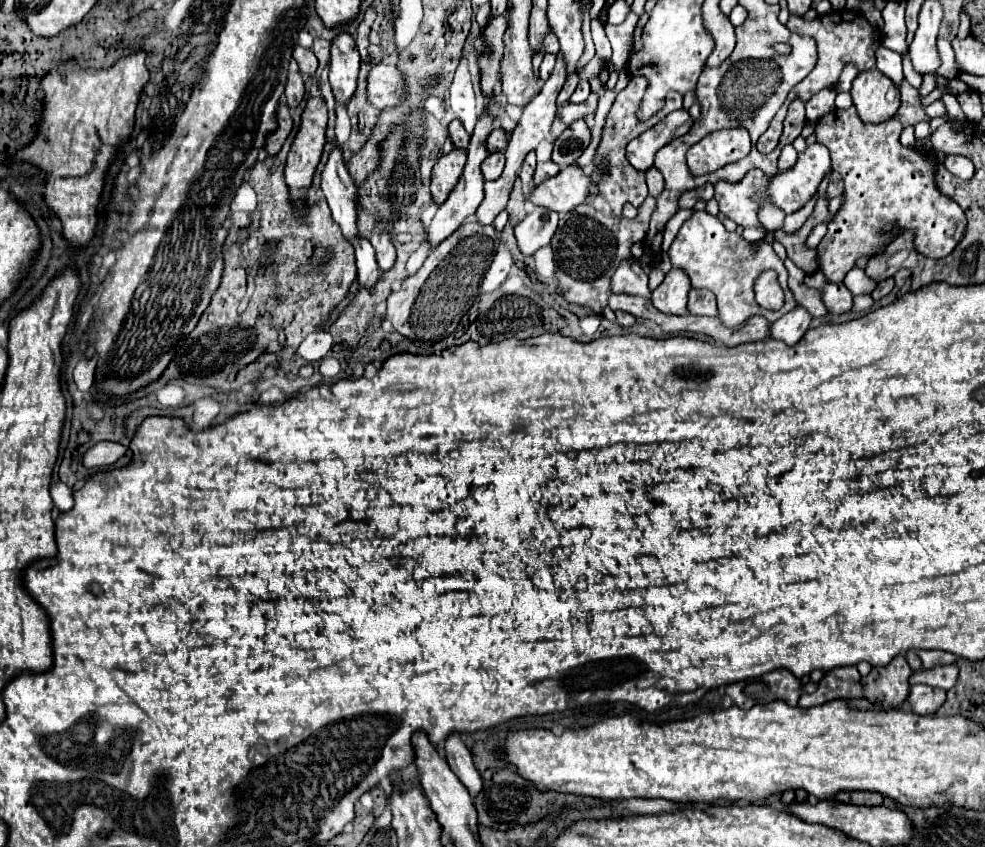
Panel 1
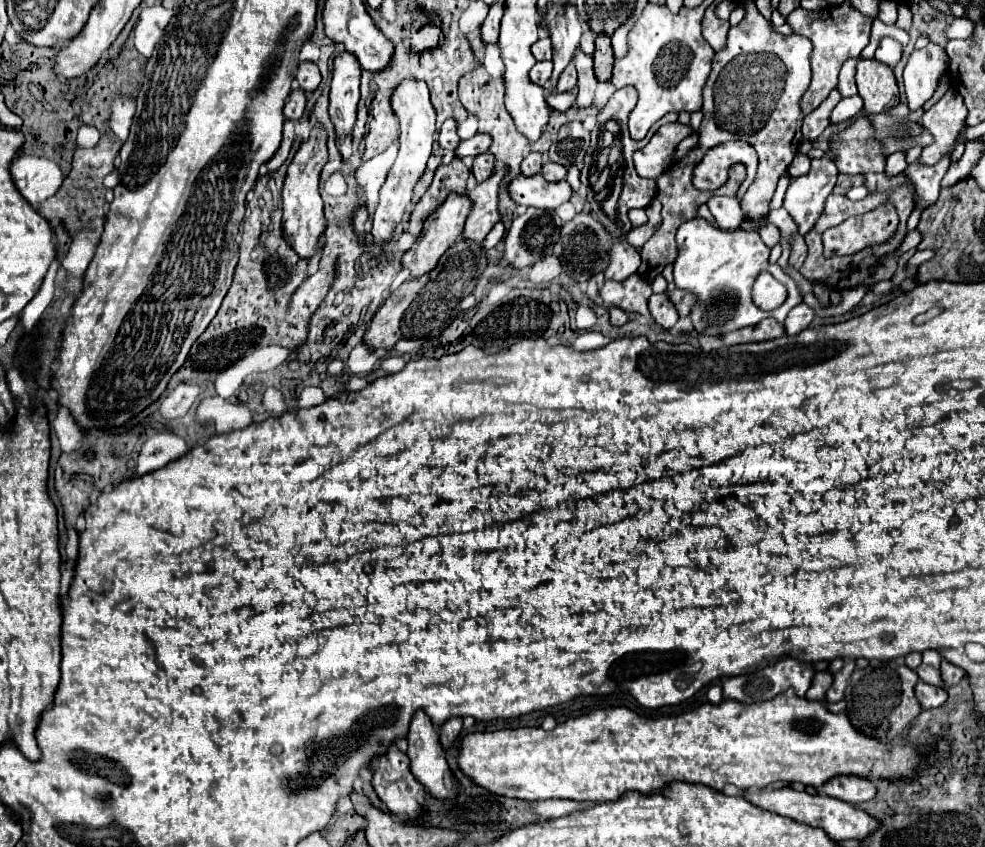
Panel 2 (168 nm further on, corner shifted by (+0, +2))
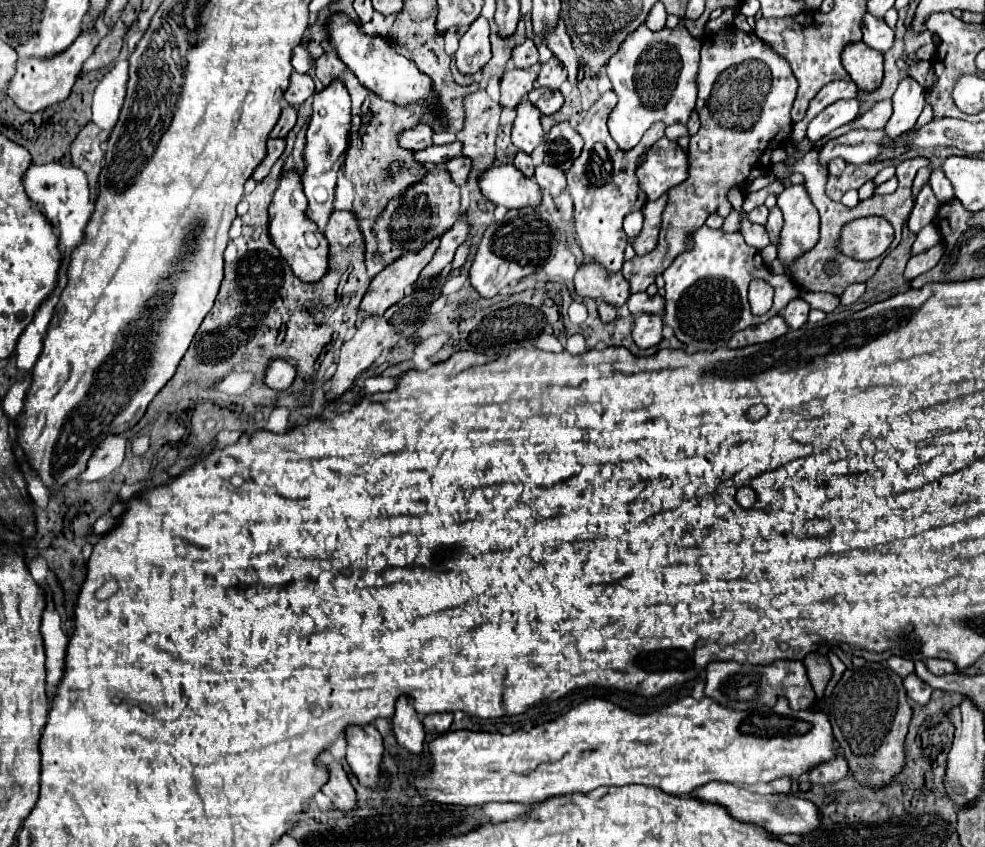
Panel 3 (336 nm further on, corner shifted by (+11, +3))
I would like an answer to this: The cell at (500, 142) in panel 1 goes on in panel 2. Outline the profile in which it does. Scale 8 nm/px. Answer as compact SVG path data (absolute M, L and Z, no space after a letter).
M477 133L475 137L467 139L467 141L461 141L457 151L455 151L455 157L477 157L479 153L485 153L491 145L491 137L489 135L483 135L483 133Z

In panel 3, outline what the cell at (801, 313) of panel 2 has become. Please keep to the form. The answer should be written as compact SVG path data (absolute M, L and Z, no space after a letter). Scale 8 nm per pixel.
M796 298L796 300L792 300L792 302L782 310L782 318L786 320L786 324L788 324L792 330L796 330L796 328L800 328L800 326L806 324L806 320L808 320L808 310L810 310L810 304L804 302L802 298Z

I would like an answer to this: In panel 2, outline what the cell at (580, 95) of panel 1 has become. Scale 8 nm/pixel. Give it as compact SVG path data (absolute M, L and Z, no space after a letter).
M577 87L571 89L571 91L565 91L565 93L547 93L545 99L547 99L547 105L551 109L557 109L557 111L567 111L573 107L575 103L575 97L577 97Z

